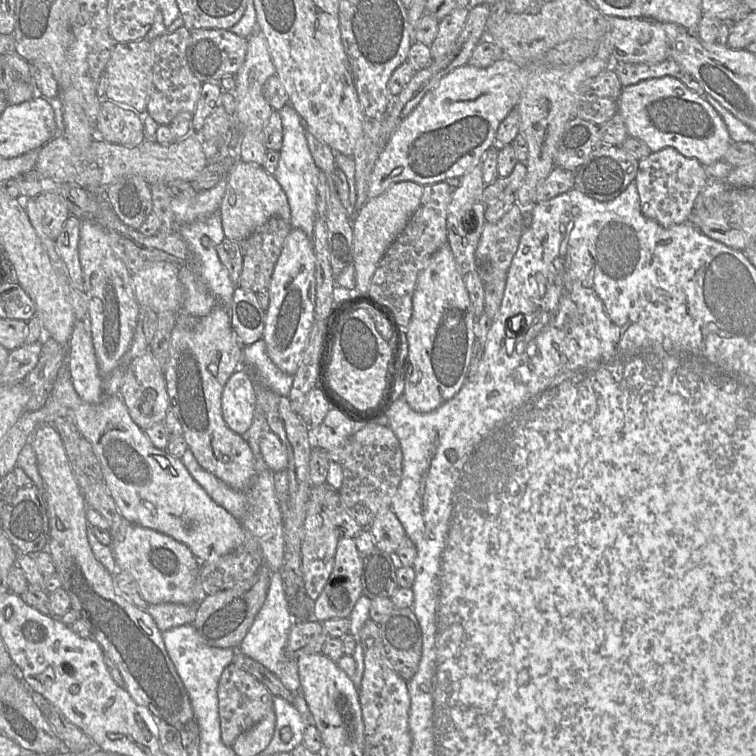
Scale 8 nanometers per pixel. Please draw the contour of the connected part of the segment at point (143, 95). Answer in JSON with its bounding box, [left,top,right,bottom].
[105,39,152,115]

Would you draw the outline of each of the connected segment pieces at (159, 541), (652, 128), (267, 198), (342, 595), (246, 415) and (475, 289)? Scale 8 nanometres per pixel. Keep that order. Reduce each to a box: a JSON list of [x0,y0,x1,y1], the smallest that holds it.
[[112,525,206,604],[618,76,732,166],[220,160,291,242],[313,537,363,623],[221,364,256,435],[447,164,486,316]]

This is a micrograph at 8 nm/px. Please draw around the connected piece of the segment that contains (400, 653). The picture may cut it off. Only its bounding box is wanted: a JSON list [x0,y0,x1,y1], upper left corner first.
[379,608,424,681]

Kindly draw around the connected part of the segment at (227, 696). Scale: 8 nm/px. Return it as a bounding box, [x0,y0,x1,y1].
[217,663,273,747]

